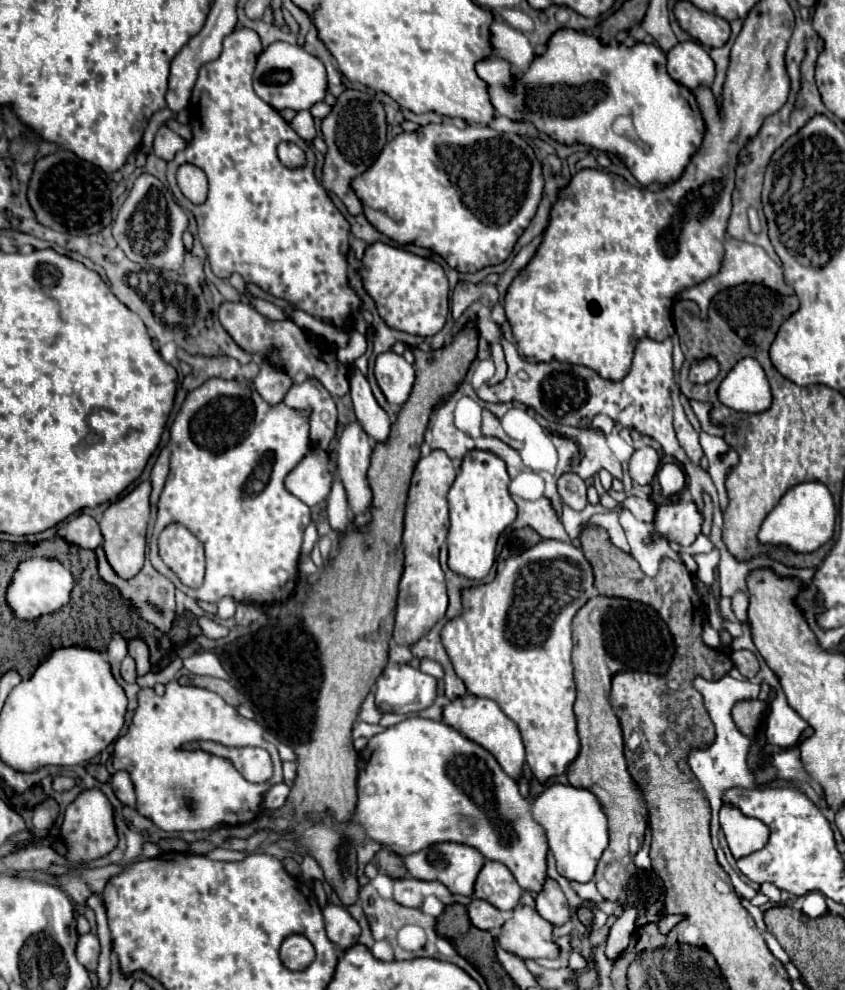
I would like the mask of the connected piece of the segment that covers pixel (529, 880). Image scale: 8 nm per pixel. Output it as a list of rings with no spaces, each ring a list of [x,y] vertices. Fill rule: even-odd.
[[[406,718],[404,722],[390,726],[368,740],[368,746],[358,756],[356,816],[368,838],[388,846],[400,856],[408,856],[436,842],[460,842],[480,850],[486,860],[502,862],[522,890],[542,890],[546,878],[548,842],[544,828],[532,818],[530,802],[520,796],[516,780],[500,768],[490,752],[442,722]]]

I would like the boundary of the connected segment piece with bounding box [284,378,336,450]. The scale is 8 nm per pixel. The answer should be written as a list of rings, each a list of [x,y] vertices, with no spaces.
[[[312,378],[294,384],[288,390],[284,404],[292,410],[310,412],[310,440],[314,448],[326,450],[336,436],[336,404],[328,390]]]

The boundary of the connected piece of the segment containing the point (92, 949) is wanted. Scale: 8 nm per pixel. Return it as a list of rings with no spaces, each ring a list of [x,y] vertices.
[[[84,934],[84,936],[80,936],[80,938],[78,938],[76,956],[78,956],[78,960],[80,960],[88,970],[96,970],[96,966],[98,966],[98,956],[100,956],[98,938],[94,938],[94,934]]]

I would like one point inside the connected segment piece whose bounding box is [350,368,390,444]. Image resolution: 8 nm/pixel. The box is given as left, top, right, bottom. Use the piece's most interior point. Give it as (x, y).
(369, 413)

